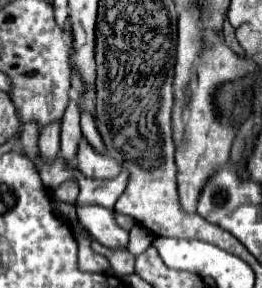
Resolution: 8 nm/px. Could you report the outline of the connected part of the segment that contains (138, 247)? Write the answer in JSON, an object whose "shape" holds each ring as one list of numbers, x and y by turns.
{"shape":[[139,223,133,225,131,231,129,231,129,253,133,253,133,255,143,253,153,243,153,239,155,237,147,227,143,227]]}

